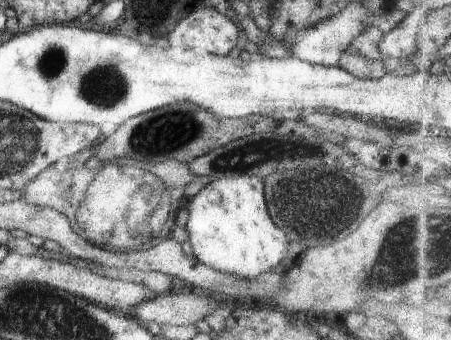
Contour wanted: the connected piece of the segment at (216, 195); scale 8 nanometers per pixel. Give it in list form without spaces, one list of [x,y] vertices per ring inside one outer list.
[[[254,175],[221,178],[210,181],[197,194],[183,202],[189,216],[184,230],[191,243],[191,254],[199,263],[214,270],[235,275],[241,279],[253,279],[269,271],[287,256],[284,233],[273,225],[265,208],[264,180]]]

